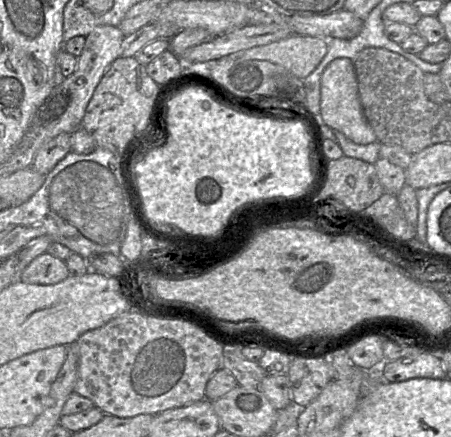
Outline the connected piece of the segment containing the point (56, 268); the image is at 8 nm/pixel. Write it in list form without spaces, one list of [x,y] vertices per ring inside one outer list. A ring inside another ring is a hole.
[[[45,252],[24,268],[20,280],[29,284],[50,285],[59,283],[68,276],[65,261]]]

